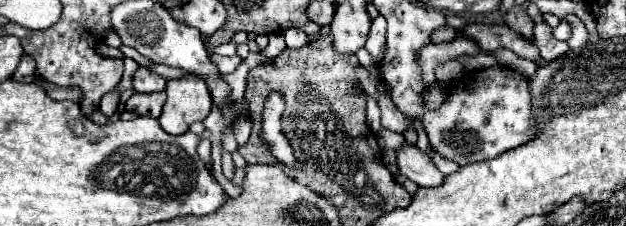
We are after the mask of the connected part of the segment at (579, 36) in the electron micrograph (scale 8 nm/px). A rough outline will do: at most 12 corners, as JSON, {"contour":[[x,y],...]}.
{"contour":[[564,16],[572,26],[570,48],[580,48],[588,40],[584,22],[578,16]]}

